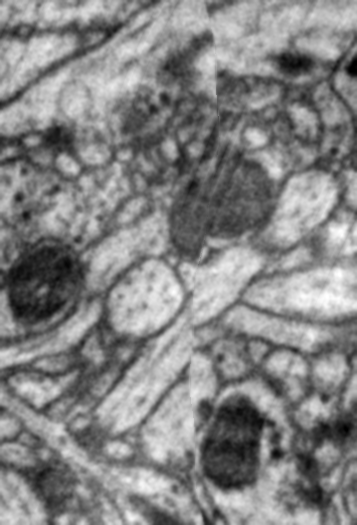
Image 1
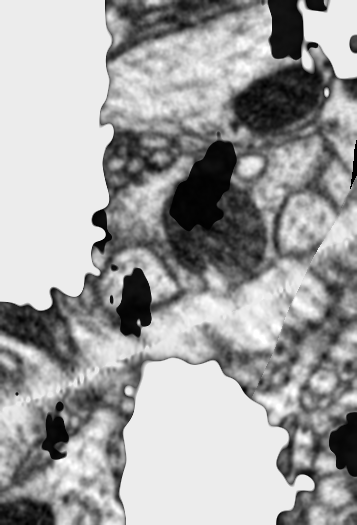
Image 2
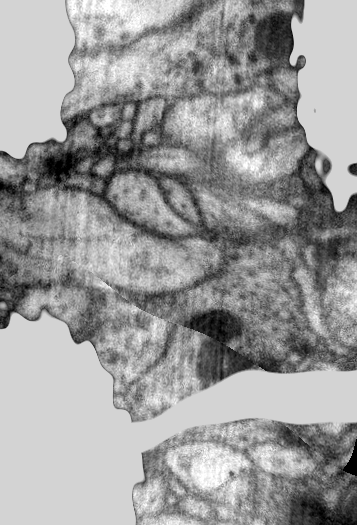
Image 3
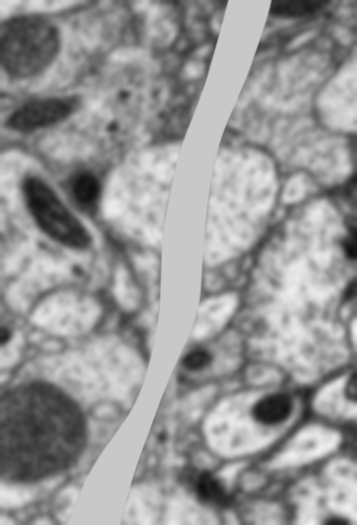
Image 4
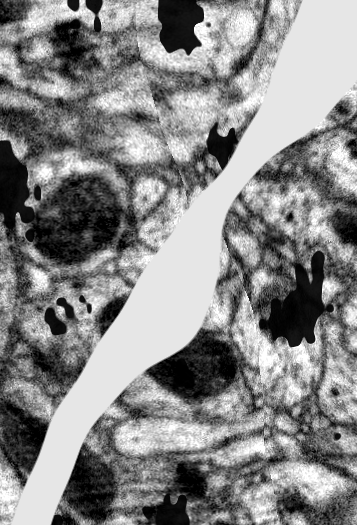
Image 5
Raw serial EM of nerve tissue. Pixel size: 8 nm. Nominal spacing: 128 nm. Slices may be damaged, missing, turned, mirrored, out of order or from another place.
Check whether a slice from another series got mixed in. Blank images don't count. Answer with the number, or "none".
4

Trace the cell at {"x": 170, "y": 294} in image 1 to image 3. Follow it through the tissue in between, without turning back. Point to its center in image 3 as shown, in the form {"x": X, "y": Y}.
{"x": 136, "y": 195}

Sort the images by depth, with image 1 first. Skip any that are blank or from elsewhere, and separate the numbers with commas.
1, 2, 3, 5

